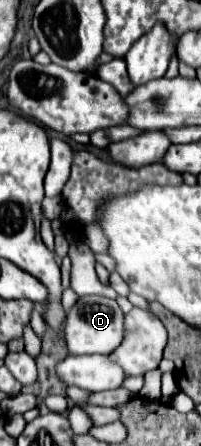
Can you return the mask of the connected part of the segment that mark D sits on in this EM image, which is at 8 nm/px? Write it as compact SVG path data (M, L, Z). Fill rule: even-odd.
M81 296L67 312L63 338L67 354L111 354L123 338L123 312L119 304L103 296Z

